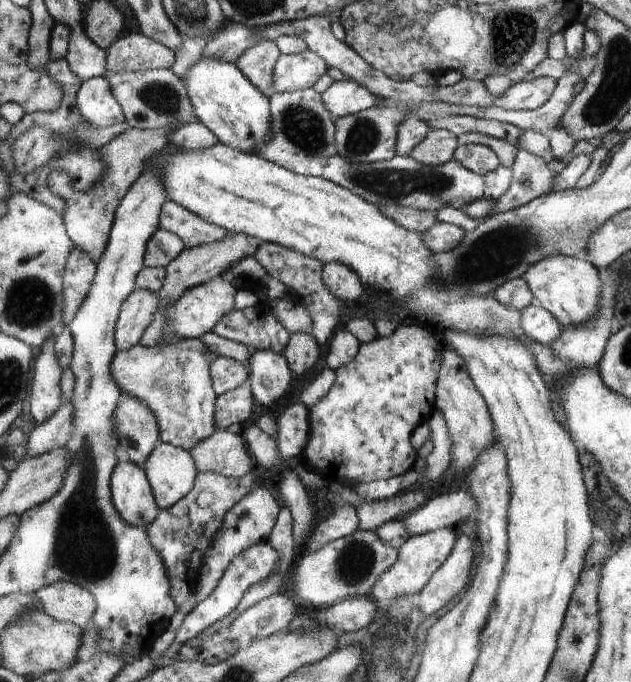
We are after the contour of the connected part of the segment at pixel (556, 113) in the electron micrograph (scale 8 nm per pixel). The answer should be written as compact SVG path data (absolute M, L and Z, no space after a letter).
M568 73L565 78L558 79L550 98L541 104L539 109L531 111L509 111L492 105L489 107L472 107L461 110L461 115L510 123L521 129L532 129L548 135L557 127L559 118L565 113L572 100L573 86L578 82L578 75Z

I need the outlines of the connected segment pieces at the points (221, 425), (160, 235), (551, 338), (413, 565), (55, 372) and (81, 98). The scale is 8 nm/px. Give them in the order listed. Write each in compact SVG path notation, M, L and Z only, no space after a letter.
M243 386L218 396L216 428L225 431L231 424L237 424L237 422L242 427L243 422L251 418L253 406L255 406L255 396L249 386Z
M159 228L152 237L146 253L146 267L167 267L174 259L180 257L187 246L177 234Z
M537 303L523 312L521 327L528 338L547 346L559 339L561 330L556 318Z
M443 528L426 534L411 536L407 543L400 549L400 559L381 579L375 584L370 598L386 608L398 597L421 593L423 588L432 580L433 574L446 564L453 553L459 537L456 528Z
M56 337L50 339L37 356L32 378L30 410L38 424L45 423L61 407L60 358L56 354Z
M94 77L85 81L78 93L78 106L82 117L97 127L109 127L126 122L124 109L113 95L110 81Z

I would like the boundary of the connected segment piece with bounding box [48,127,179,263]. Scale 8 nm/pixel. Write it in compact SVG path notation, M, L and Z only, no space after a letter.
M129 127L106 146L99 148L105 169L98 182L89 191L77 193L72 188L68 175L63 172L54 172L49 178L48 184L51 191L66 201L67 211L62 216L69 237L72 238L76 248L88 253L96 263L108 248L116 221L116 211L131 188L134 188L134 185L141 179L146 170L145 163L148 163L150 157L162 147L169 144L167 134L177 128L179 127L147 130Z

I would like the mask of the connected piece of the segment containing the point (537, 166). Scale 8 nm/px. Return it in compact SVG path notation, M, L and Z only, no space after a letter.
M532 153L516 158L512 167L509 191L499 200L498 208L489 216L527 205L552 190L555 174L546 166L546 159Z

